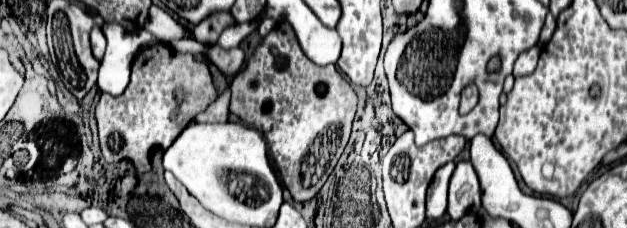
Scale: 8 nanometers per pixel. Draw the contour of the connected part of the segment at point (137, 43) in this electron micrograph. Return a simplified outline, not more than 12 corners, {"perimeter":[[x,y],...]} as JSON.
{"perimeter":[[104,23],[98,87],[120,95],[138,53],[158,39]]}

